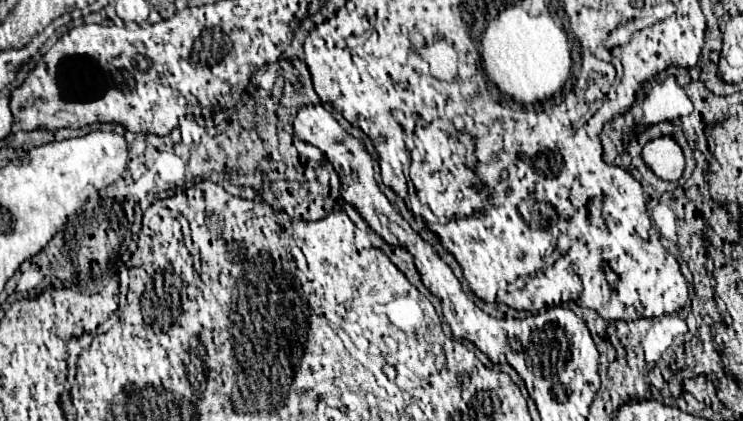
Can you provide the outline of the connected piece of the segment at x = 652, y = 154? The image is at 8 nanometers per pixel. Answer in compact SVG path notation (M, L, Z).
M671 135L651 139L643 147L641 157L651 167L651 171L663 181L673 181L675 183L683 175L685 157L683 157L683 151L681 151L679 143Z

